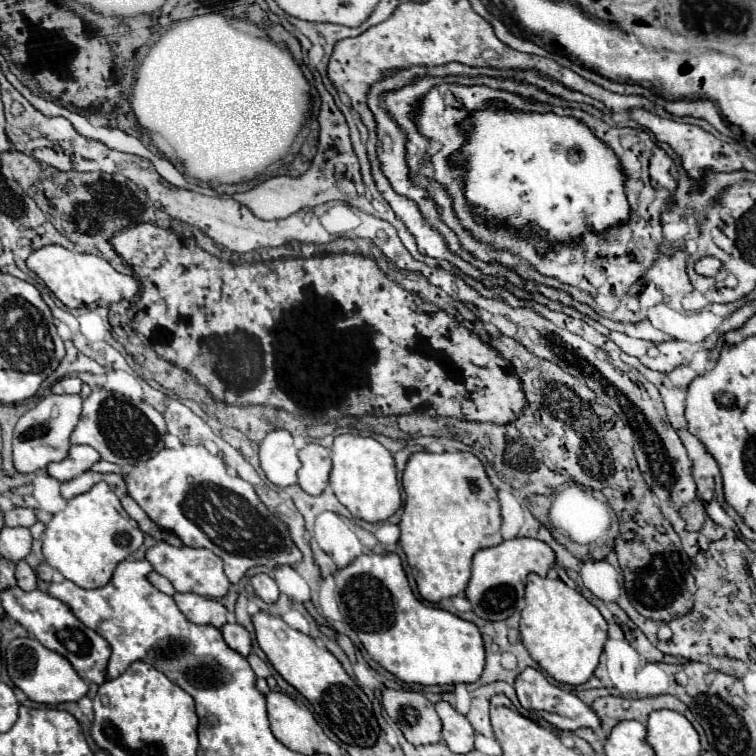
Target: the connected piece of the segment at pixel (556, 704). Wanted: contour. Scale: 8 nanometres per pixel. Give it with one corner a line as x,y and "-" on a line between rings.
529,667
523,673
519,673
519,677
515,679
515,691
517,691
519,703
527,711
537,711
539,717
543,717
547,723
551,723
557,729
563,729
563,731
575,731
579,727
599,729
599,717
595,715
595,711
589,705
585,705
577,695
551,685
539,669

